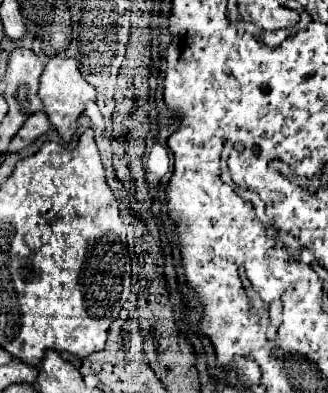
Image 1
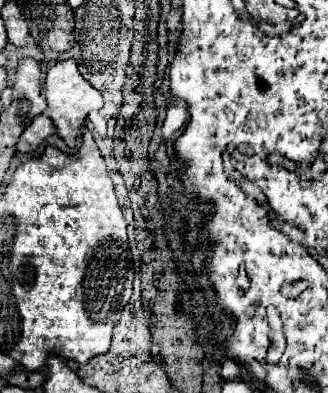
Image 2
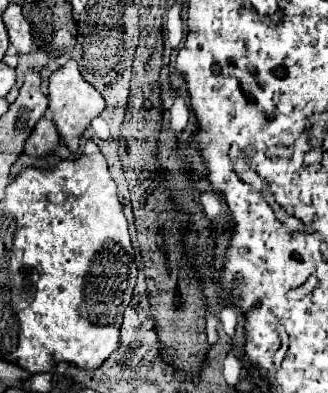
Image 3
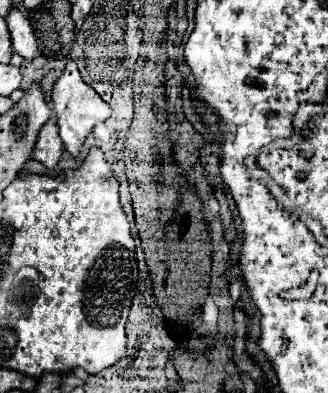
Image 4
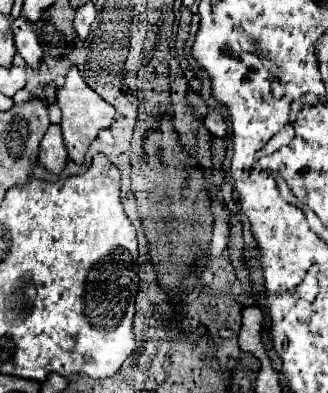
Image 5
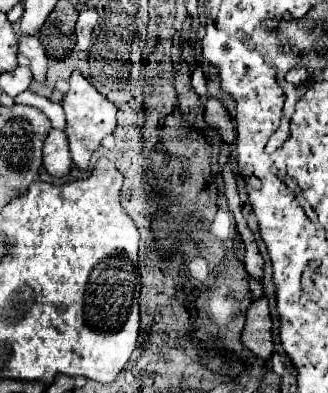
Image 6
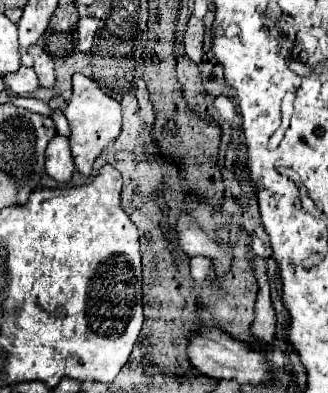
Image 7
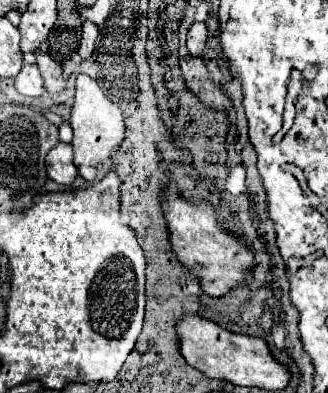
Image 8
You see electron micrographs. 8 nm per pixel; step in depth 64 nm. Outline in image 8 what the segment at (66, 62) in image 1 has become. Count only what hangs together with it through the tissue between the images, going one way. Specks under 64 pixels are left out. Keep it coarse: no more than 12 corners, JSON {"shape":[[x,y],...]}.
{"shape":[[76,80],[74,166],[92,182],[124,140],[124,118],[98,82]]}

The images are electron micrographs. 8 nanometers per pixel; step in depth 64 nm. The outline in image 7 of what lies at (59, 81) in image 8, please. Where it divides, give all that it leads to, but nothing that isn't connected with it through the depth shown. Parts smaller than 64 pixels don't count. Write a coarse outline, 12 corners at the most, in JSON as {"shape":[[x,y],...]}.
{"shape":[[40,46],[28,48],[40,86],[56,86],[52,58]]}

